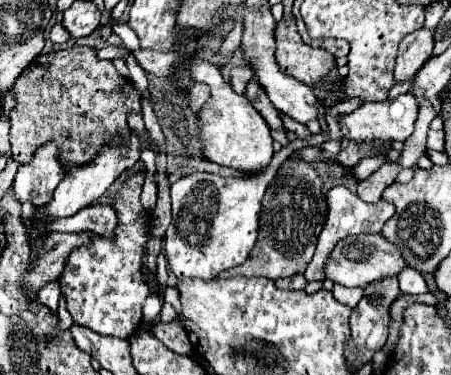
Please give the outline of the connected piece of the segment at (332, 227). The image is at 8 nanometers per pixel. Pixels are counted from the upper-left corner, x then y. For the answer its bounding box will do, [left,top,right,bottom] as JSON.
[305,187,395,283]

